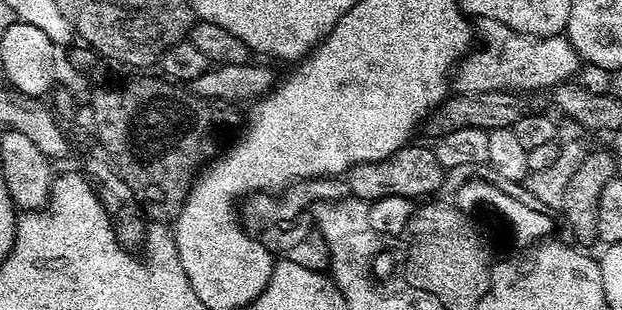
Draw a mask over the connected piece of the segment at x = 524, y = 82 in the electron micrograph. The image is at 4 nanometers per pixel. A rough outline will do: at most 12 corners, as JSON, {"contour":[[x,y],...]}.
{"contour":[[474,21],[456,93],[535,94],[581,67],[566,35]]}

